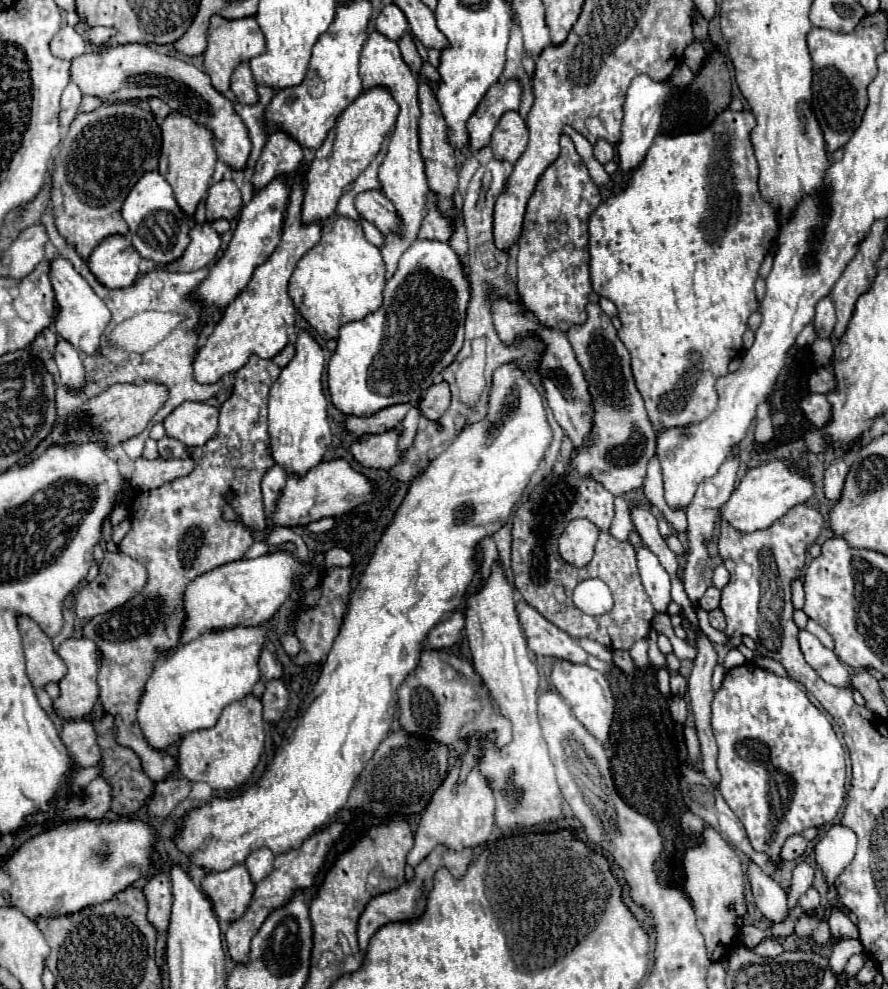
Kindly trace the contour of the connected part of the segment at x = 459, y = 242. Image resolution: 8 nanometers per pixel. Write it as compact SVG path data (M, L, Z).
M458 221L458 233L454 233L454 237L450 239L450 245L454 245L454 251L458 253L458 257L462 257L464 273L468 273L468 265L466 265L466 229L464 229L462 221Z

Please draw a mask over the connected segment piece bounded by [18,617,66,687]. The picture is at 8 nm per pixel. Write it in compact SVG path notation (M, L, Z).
M18 617L18 625L24 641L26 673L32 685L46 687L48 683L58 683L66 675L66 665L54 651L52 641L30 617Z

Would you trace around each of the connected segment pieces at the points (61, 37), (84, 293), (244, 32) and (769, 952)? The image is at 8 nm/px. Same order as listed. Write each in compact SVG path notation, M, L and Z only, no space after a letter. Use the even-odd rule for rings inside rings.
M62 25L62 29L54 35L50 49L56 57L62 57L62 59L74 59L88 51L84 37L70 25Z
M54 257L54 269L50 271L50 279L54 285L56 301L58 301L58 313L54 319L54 327L58 335L66 341L70 341L78 351L86 355L100 355L100 337L110 323L110 309L106 303L92 291L88 281L72 267L70 261L64 257Z
M220 15L210 17L208 47L204 51L204 67L212 79L212 85L220 93L226 93L230 89L230 75L236 69L236 65L250 61L252 57L260 55L264 49L266 49L264 33L260 31L254 17L244 17L244 19L224 19Z
M764 939L760 945L757 945L752 950L761 956L770 958L774 958L782 953L782 947L780 947L780 943L776 939Z

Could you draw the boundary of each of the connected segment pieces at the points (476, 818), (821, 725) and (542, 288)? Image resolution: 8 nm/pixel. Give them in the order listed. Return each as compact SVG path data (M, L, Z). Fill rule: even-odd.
M460 761L452 765L452 771L448 773L446 781L440 785L438 793L434 793L430 805L426 807L426 813L422 813L422 819L416 829L414 837L414 847L408 853L408 865L418 865L434 845L446 845L450 849L466 849L466 847L478 847L484 841L488 841L492 829L494 829L494 793L486 777L480 773L478 761L468 773L468 777L458 783L460 777ZM458 783L458 789L454 785Z
M740 665L726 673L722 687L712 699L710 725L718 743L718 769L722 781L718 789L724 801L744 823L748 839L756 851L780 859L780 847L786 837L808 827L830 825L844 803L846 763L844 749L828 721L808 699L802 685L790 677L778 677L766 669Z
M568 135L560 137L560 157L542 173L534 195L528 201L522 235L520 235L520 251L518 251L518 295L522 297L526 309L538 317L538 321L546 327L568 331L570 325L586 323L586 303L592 291L590 283L590 253L588 253L588 217L602 203L600 189L588 175L586 165L574 149L574 143Z

